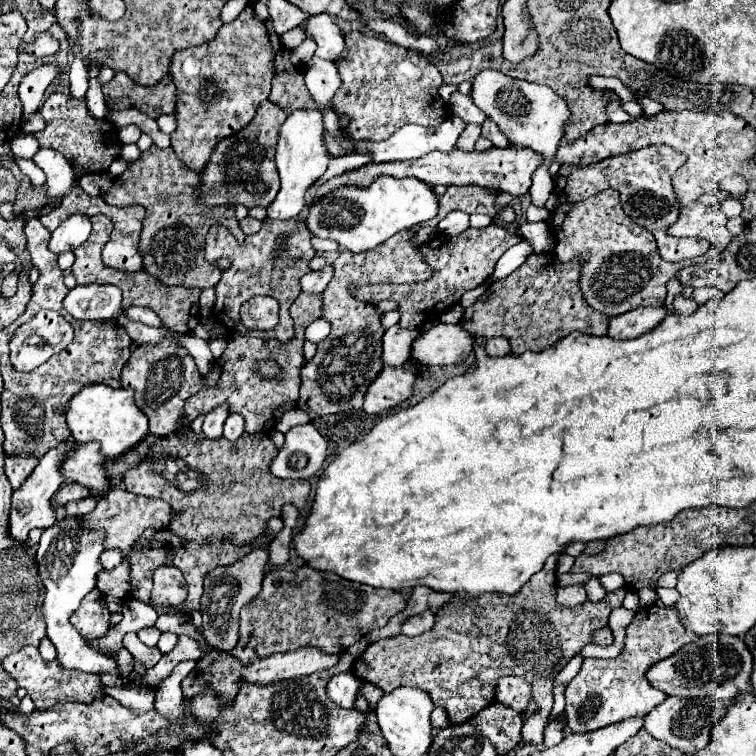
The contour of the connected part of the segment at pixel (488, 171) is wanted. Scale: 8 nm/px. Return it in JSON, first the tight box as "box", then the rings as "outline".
{"box":[313,146,543,200],"outline":[[[509,146],[505,150],[499,148],[489,148],[483,152],[463,152],[459,148],[455,148],[453,152],[431,152],[427,156],[421,156],[417,160],[405,160],[405,162],[387,162],[387,164],[367,164],[363,168],[345,172],[341,176],[331,178],[329,182],[325,182],[315,194],[313,200],[317,200],[319,196],[325,196],[327,192],[331,192],[331,188],[337,188],[339,184],[359,184],[359,186],[367,186],[371,184],[371,180],[375,176],[395,176],[395,178],[405,178],[405,176],[413,176],[417,180],[423,180],[427,184],[457,184],[457,186],[465,186],[465,184],[477,184],[483,188],[495,188],[499,192],[507,192],[507,194],[525,194],[531,188],[531,180],[533,180],[533,172],[543,164],[543,154],[531,150],[531,148],[515,148]]]}

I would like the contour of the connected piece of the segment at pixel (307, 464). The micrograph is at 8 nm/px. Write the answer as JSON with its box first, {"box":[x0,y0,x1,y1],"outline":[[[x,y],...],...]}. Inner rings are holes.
{"box":[271,422,327,478],"outline":[[[309,422],[293,426],[285,434],[285,444],[271,462],[271,472],[281,478],[311,478],[325,462],[327,440]]]}

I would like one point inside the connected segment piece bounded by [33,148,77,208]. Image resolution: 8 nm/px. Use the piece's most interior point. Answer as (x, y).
(60, 176)

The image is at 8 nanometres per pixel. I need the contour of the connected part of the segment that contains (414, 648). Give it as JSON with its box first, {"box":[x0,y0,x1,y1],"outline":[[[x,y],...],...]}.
{"box":[353,556,625,746],"outline":[[[551,556],[541,572],[537,572],[517,594],[483,594],[475,600],[459,600],[459,596],[453,596],[437,614],[435,614],[435,626],[417,636],[393,636],[393,638],[381,638],[367,646],[367,650],[355,660],[353,670],[355,676],[379,686],[383,692],[391,692],[397,686],[415,686],[425,690],[435,706],[441,706],[449,714],[449,724],[463,724],[471,716],[475,716],[481,708],[491,704],[495,700],[495,688],[497,680],[501,676],[521,676],[531,684],[531,696],[537,704],[535,716],[531,716],[521,730],[521,746],[527,744],[543,744],[543,730],[549,724],[549,714],[553,708],[553,680],[557,672],[571,660],[573,654],[577,654],[585,644],[591,642],[591,632],[597,628],[607,626],[607,616],[613,608],[621,606],[625,592],[609,592],[601,602],[585,600],[579,606],[563,608],[555,602],[555,564],[557,556]]]}

